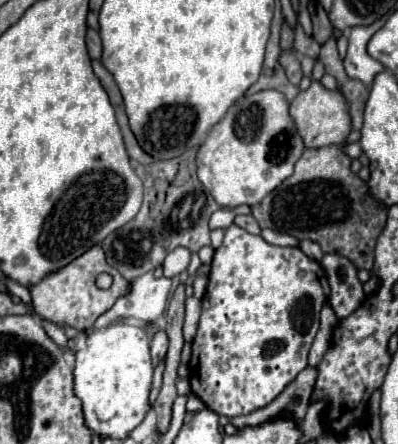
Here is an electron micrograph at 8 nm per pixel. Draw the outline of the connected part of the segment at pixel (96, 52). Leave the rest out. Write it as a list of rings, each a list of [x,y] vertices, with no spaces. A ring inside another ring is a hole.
[[[89,28],[89,32],[87,32],[87,50],[89,50],[89,56],[91,56],[93,60],[99,60],[99,58],[101,58],[101,50],[103,50],[101,38],[99,38],[99,34],[97,34],[95,30],[91,30],[91,28]]]

